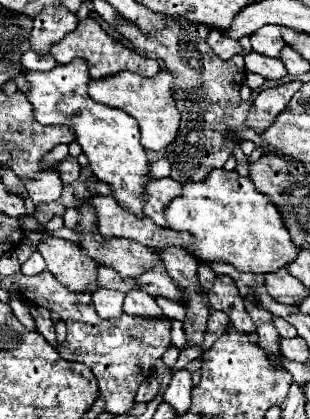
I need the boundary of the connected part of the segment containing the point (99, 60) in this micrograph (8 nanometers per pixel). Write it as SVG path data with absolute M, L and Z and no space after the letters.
M94 18L82 20L74 32L66 34L66 36L62 38L62 42L58 42L58 44L54 44L54 46L50 48L50 54L56 58L58 64L68 64L68 62L72 62L74 58L86 60L90 78L94 78L94 80L104 78L104 76L110 76L110 74L116 74L116 72L122 72L122 70L138 72L138 74L144 74L144 76L156 76L158 70L160 70L156 60L146 58L146 56L138 54L136 50L126 48L122 42L116 42L112 36L108 36Z

